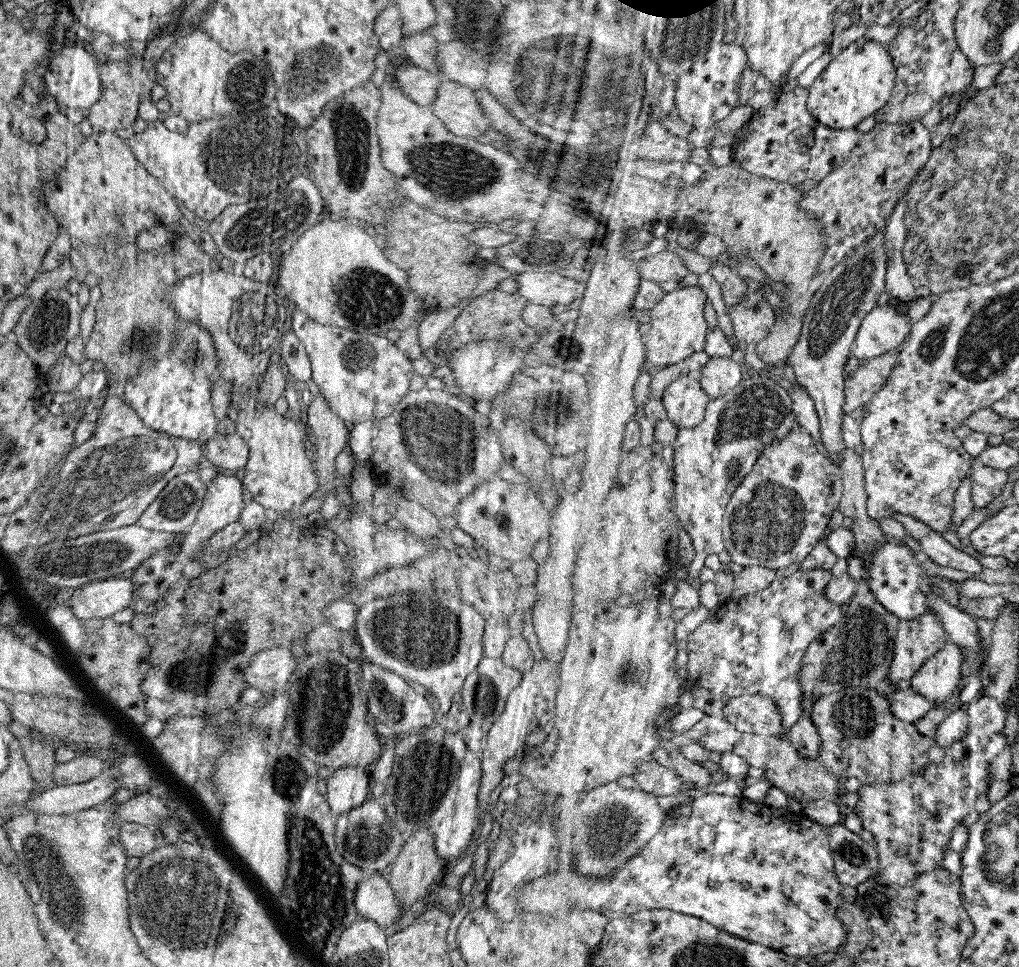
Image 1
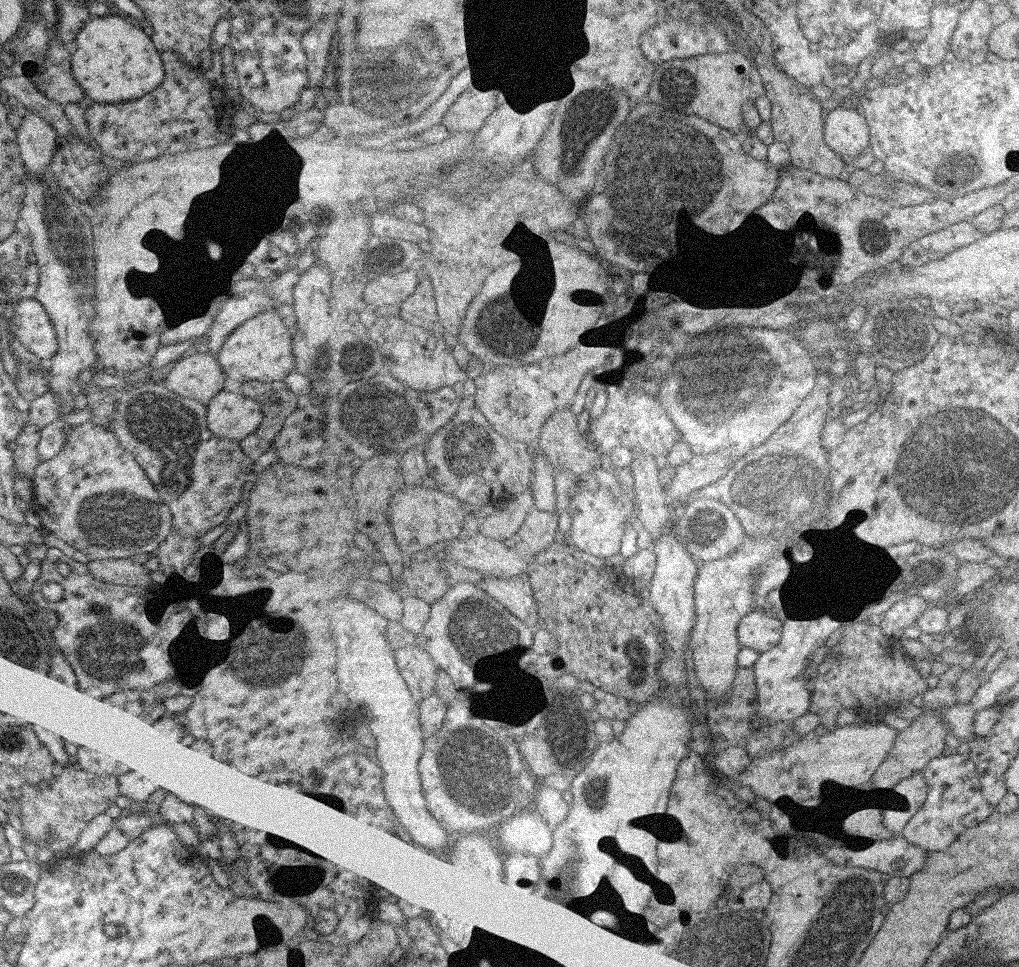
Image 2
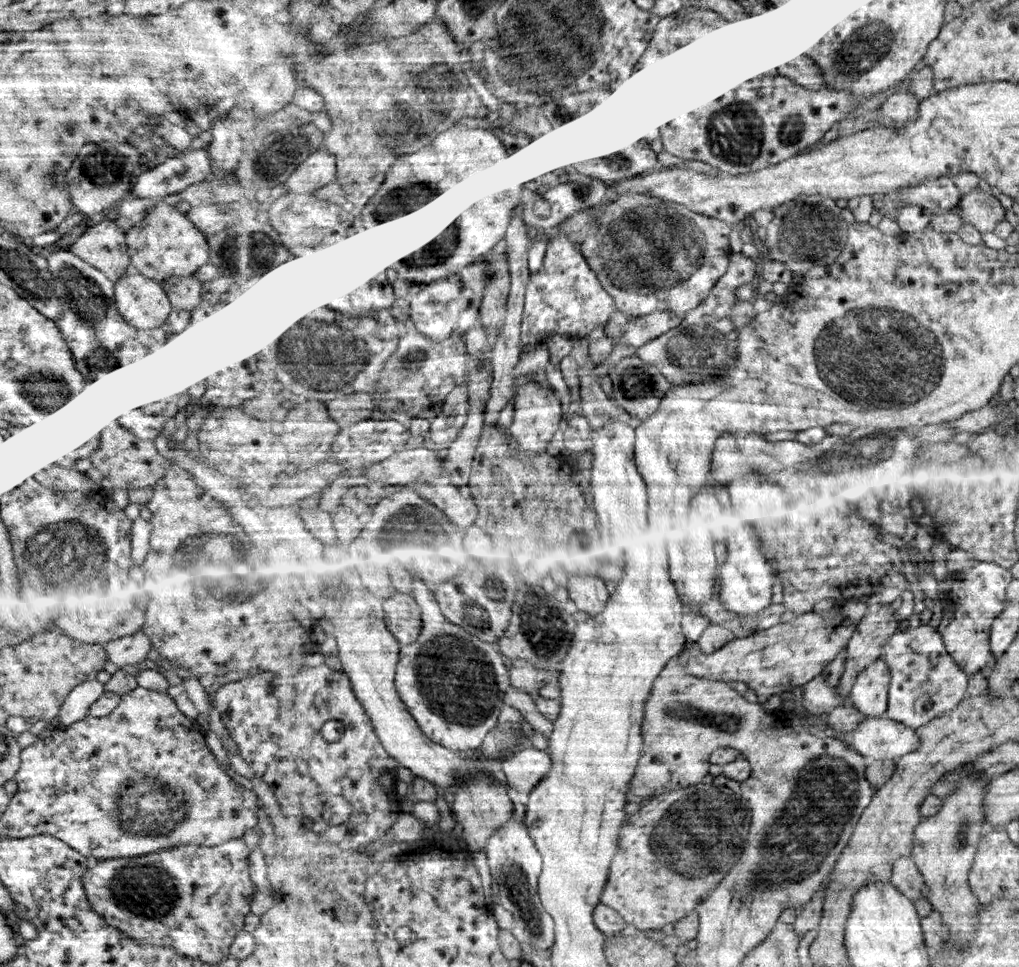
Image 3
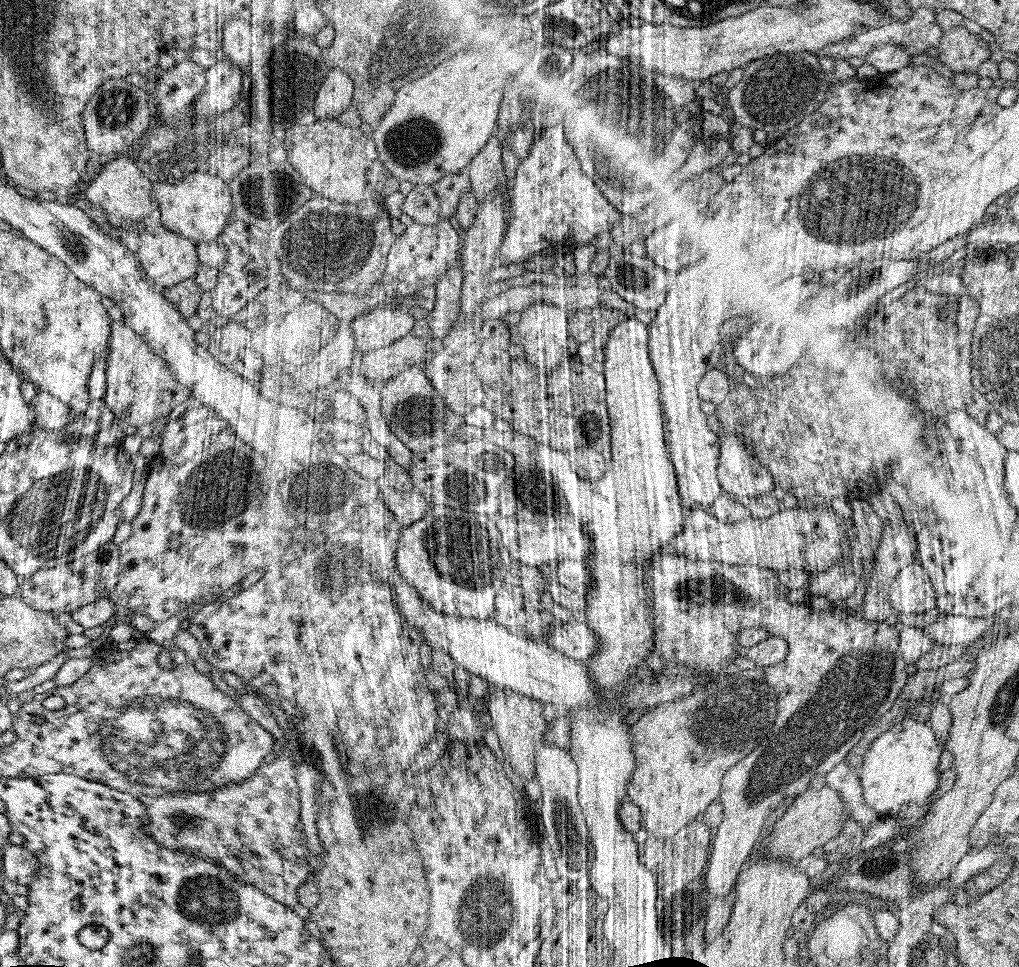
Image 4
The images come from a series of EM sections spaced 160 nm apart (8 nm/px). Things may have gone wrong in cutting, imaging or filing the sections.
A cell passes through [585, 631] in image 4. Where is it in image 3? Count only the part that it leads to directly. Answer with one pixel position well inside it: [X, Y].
[524, 771]

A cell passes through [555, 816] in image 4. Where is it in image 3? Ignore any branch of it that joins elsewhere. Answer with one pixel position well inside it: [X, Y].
[516, 866]

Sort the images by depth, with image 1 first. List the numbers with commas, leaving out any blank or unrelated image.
1, 2, 3, 4

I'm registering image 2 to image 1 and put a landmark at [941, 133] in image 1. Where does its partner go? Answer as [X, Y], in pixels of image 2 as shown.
[16, 113]

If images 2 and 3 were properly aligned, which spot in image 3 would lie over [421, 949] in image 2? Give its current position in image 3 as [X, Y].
[439, 832]

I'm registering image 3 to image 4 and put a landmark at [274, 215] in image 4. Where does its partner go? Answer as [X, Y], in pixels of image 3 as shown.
[248, 273]

